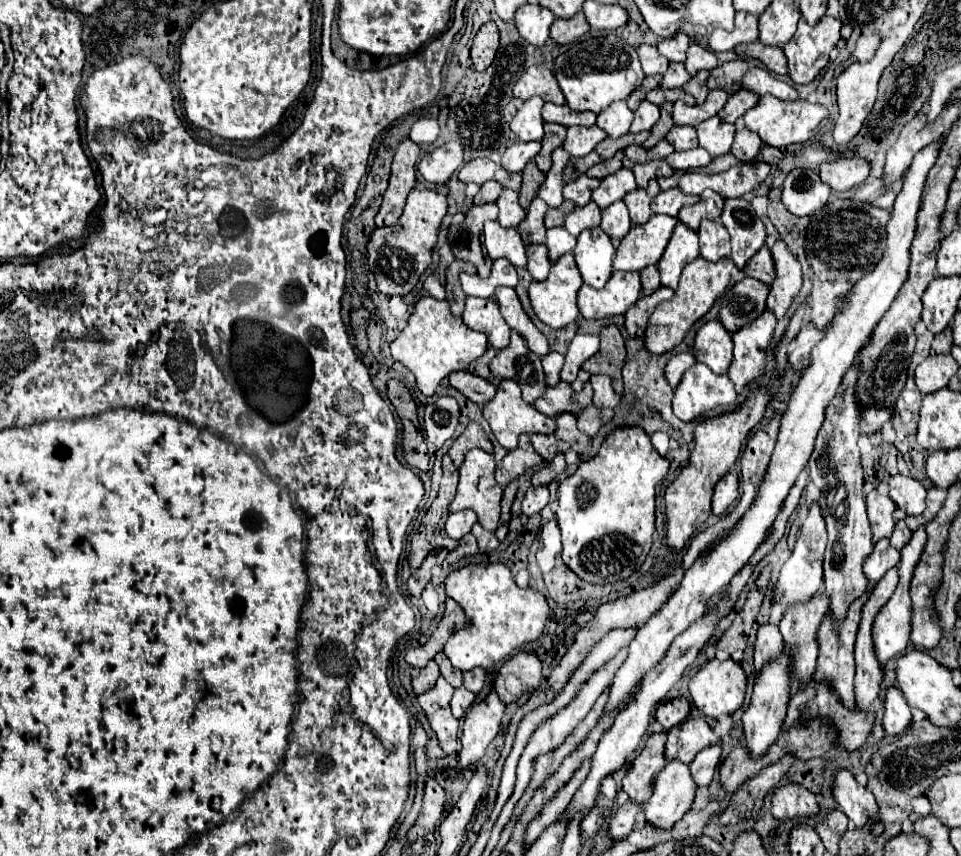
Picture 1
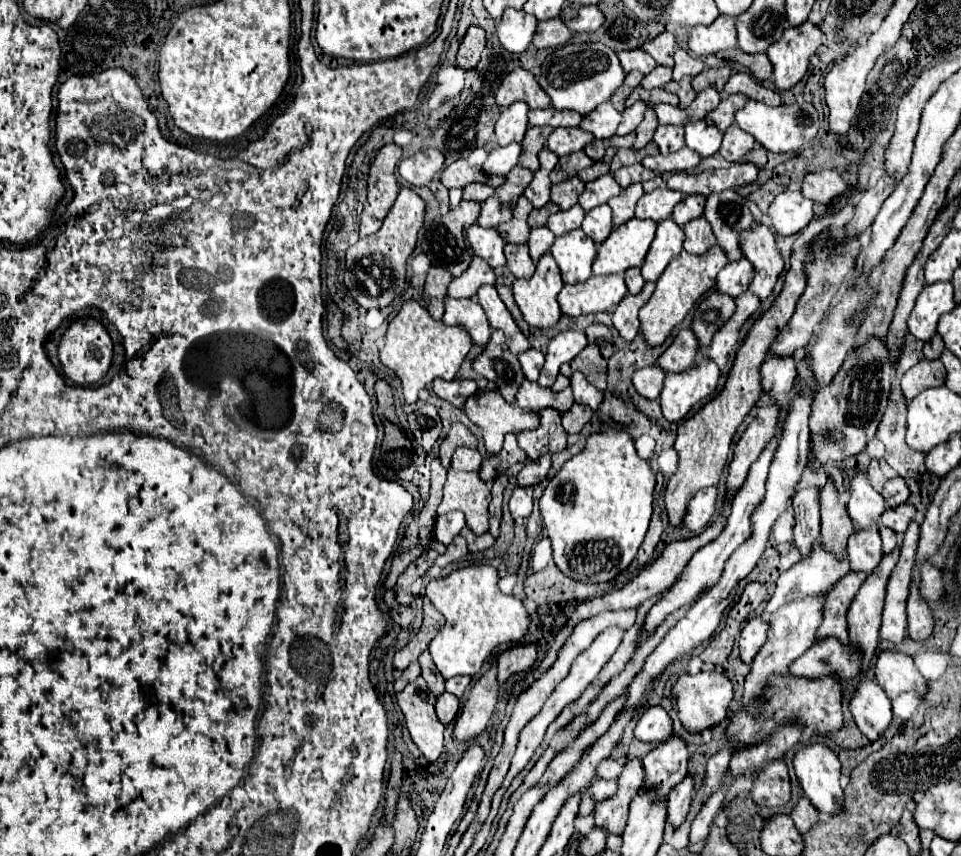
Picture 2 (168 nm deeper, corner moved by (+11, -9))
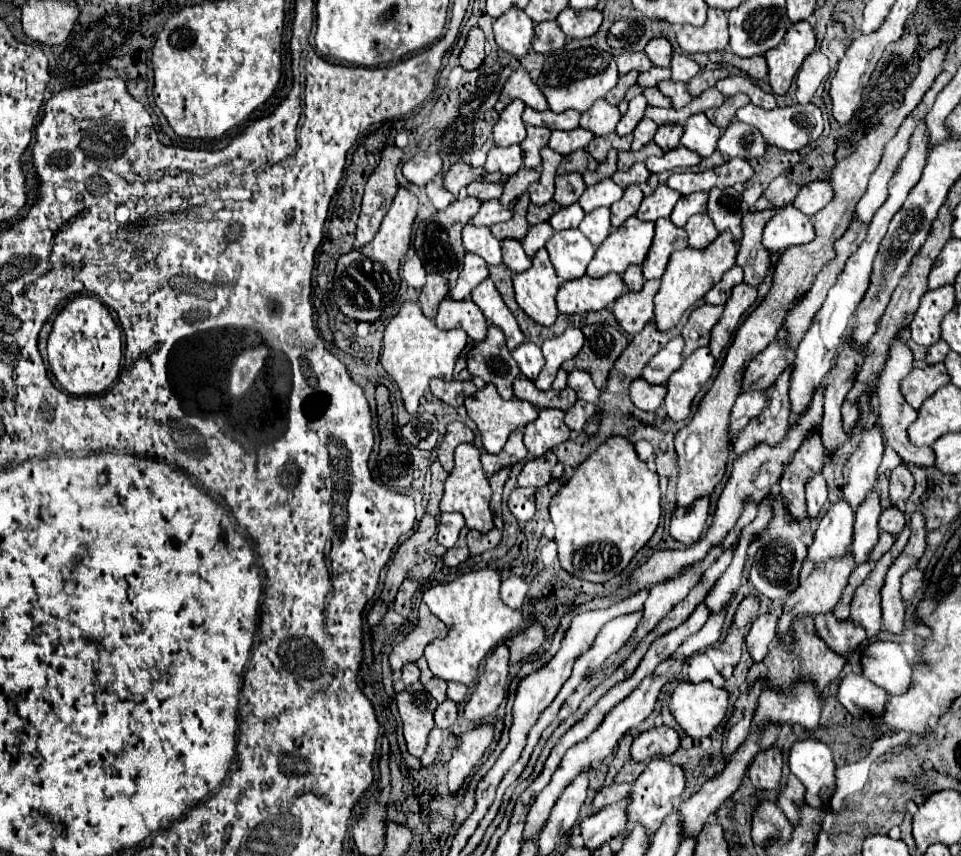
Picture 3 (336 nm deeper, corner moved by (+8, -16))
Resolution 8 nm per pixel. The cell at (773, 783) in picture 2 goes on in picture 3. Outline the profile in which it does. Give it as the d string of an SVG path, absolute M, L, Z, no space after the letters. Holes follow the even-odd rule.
M771 746L763 752L759 752L751 766L749 766L749 776L751 776L751 782L755 788L763 788L763 790L775 790L779 788L779 782L781 782L781 764L783 764L783 758L781 758L781 752Z

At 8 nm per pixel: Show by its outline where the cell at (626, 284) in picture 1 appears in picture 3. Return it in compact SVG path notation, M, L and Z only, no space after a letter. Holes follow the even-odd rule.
M615 272L601 278L581 276L577 280L563 282L555 300L561 314L585 314L607 308L623 294L623 290L623 278Z

